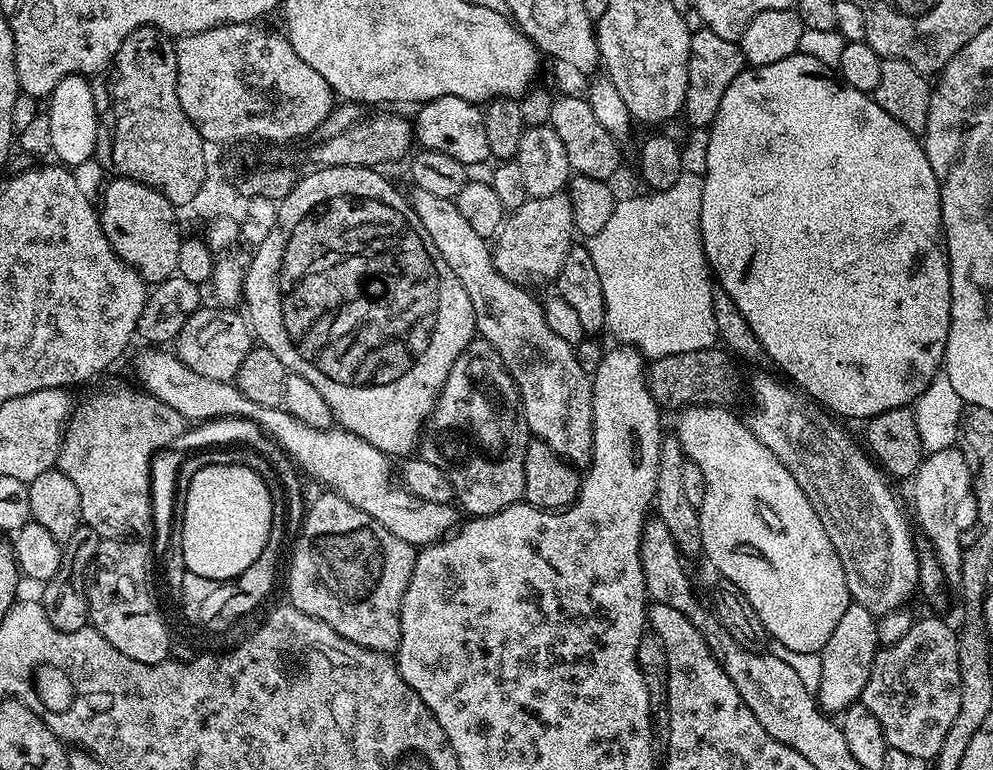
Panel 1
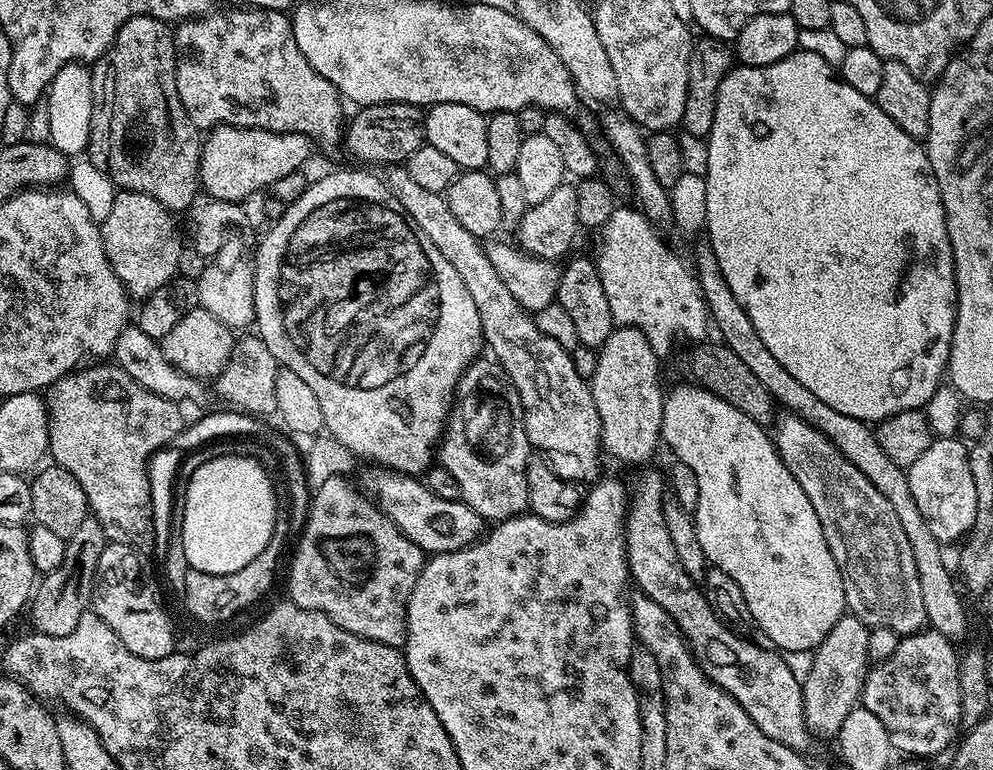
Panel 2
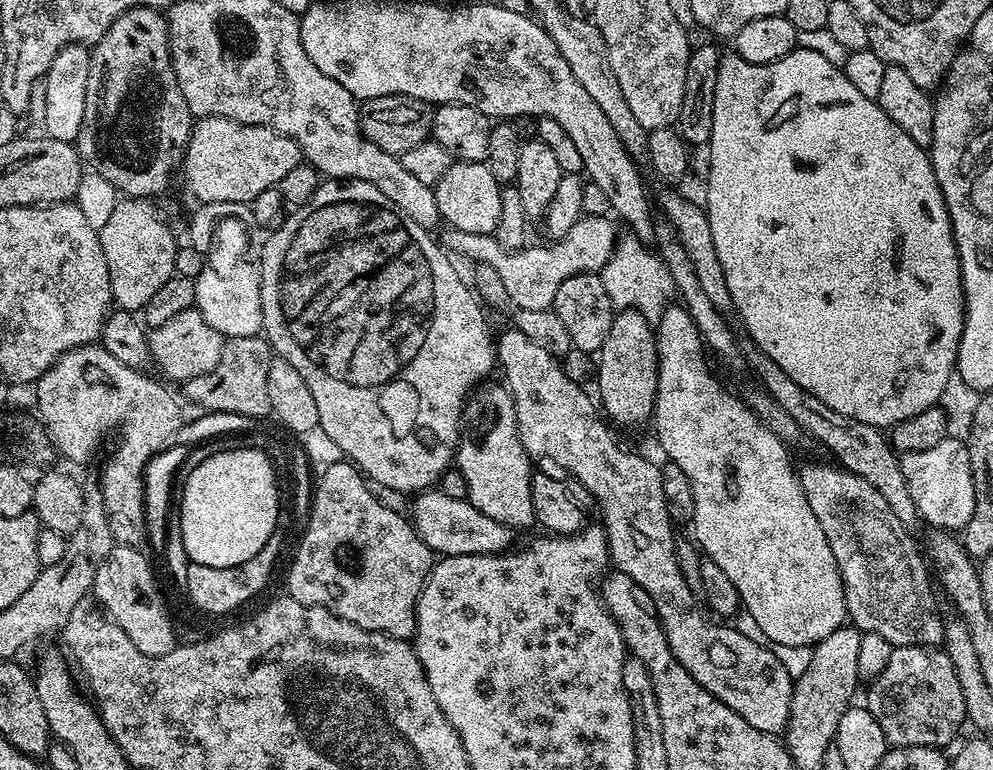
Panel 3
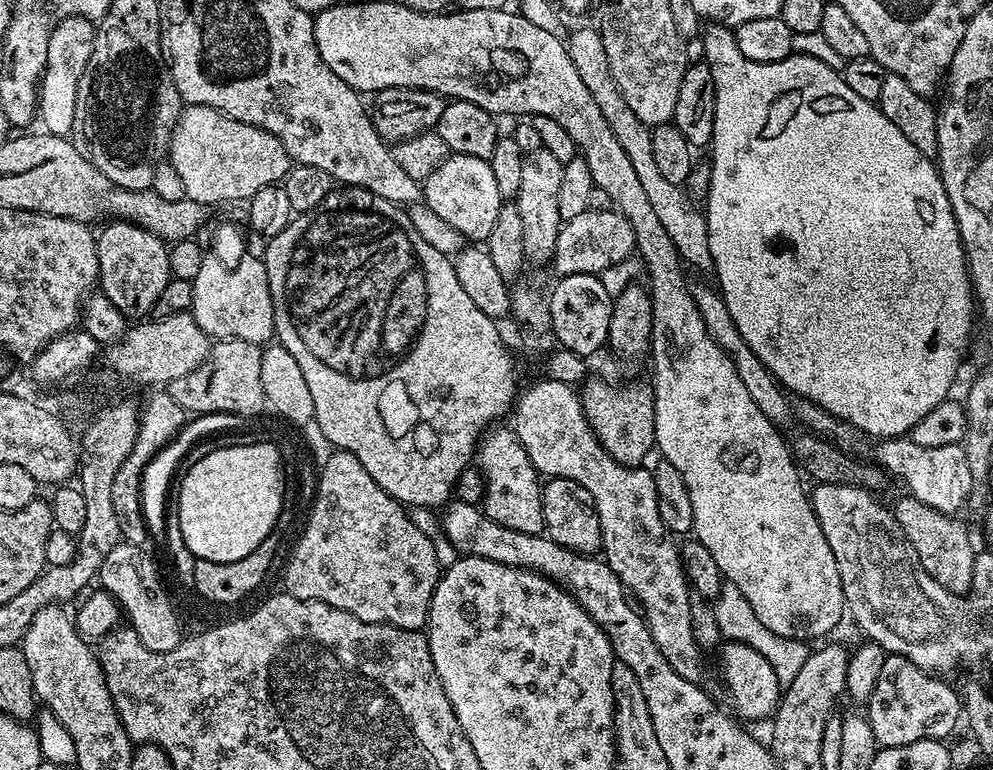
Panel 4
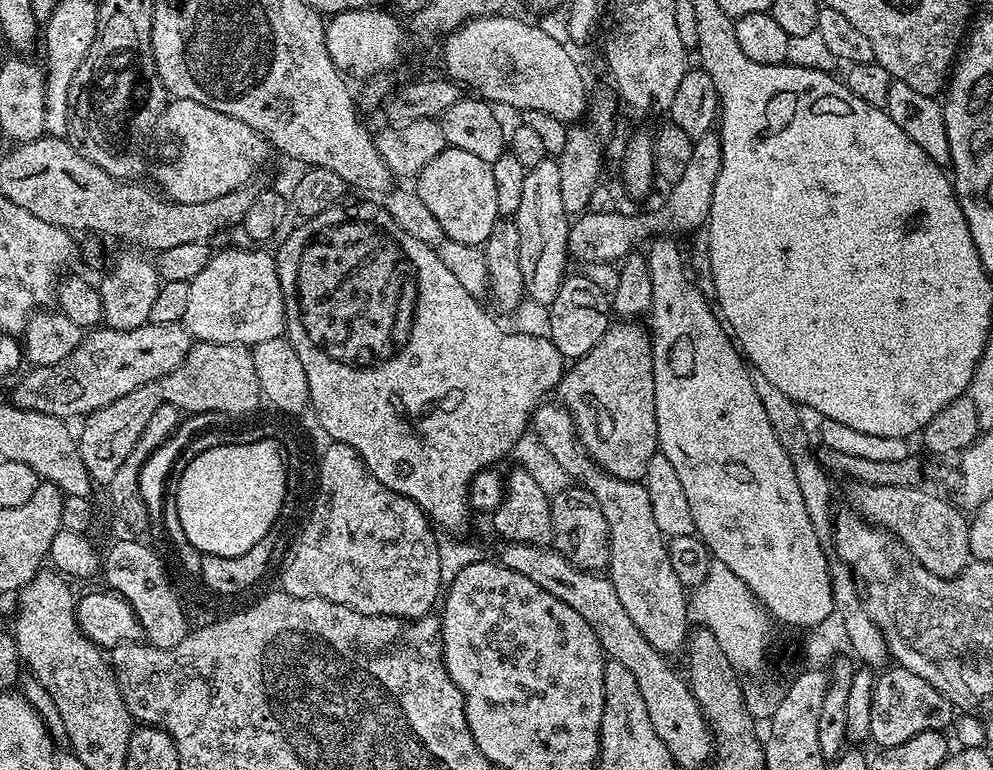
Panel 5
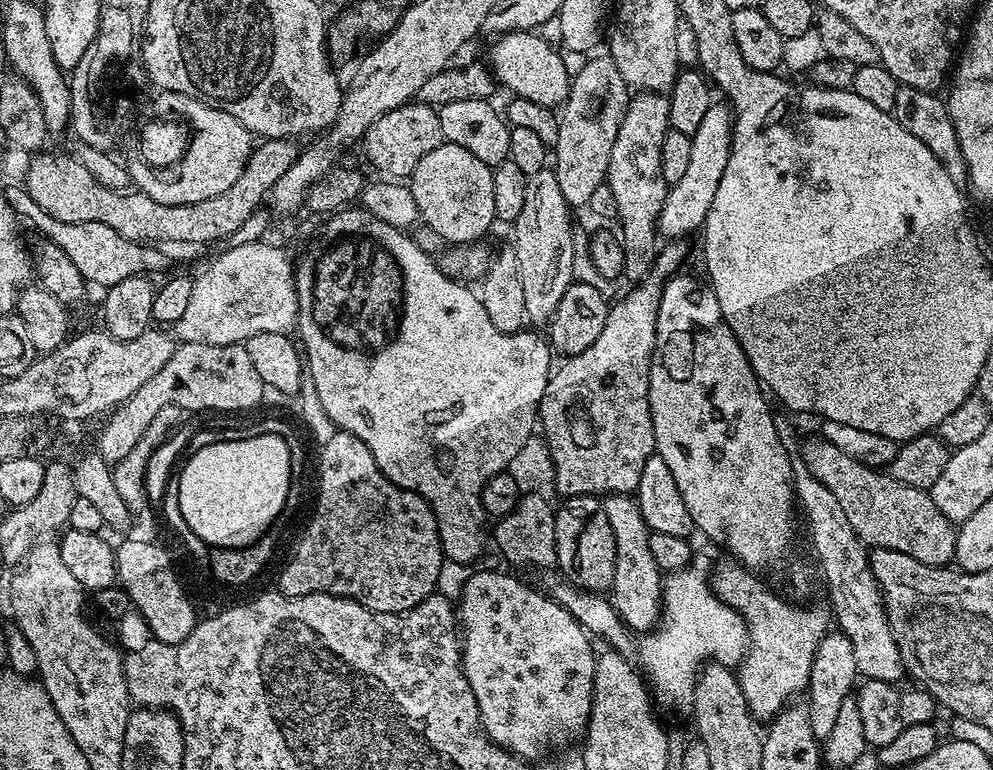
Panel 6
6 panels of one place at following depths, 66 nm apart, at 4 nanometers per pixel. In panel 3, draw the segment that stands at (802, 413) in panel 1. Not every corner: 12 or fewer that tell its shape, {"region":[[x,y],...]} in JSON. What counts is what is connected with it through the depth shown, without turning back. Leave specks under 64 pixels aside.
{"region":[[798,475],[844,583],[847,619],[931,645],[921,545],[870,482]]}

